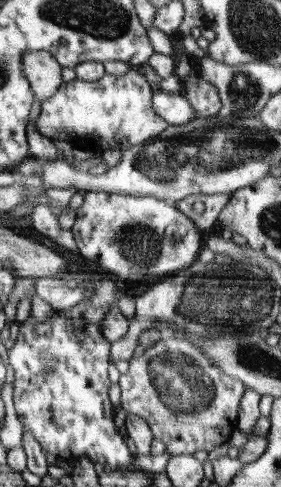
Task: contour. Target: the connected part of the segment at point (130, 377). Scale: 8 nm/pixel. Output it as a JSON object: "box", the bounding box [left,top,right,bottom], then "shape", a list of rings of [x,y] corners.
{"box":[119,336,244,455],"shape":[[[174,336],[164,337],[139,358],[132,358],[128,372],[119,378],[121,389],[121,407],[128,413],[136,414],[150,425],[153,436],[165,444],[165,450],[172,455],[194,455],[199,450],[210,452],[214,446],[220,446],[230,440],[236,430],[238,406],[243,400],[244,382],[240,381],[215,364],[198,345],[190,340],[176,339]]]}

